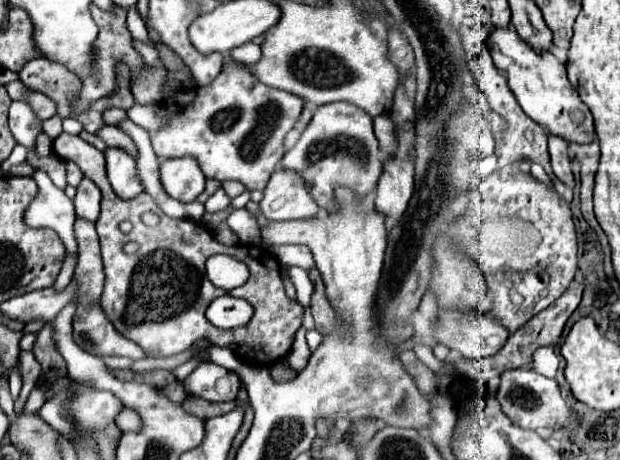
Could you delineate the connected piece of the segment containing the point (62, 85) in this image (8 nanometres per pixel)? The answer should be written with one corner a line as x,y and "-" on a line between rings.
46,57
32,59
22,67
20,81
32,91
48,95
58,105
58,115
62,119
72,115
68,101
76,93
76,75
70,75
64,65
48,61

